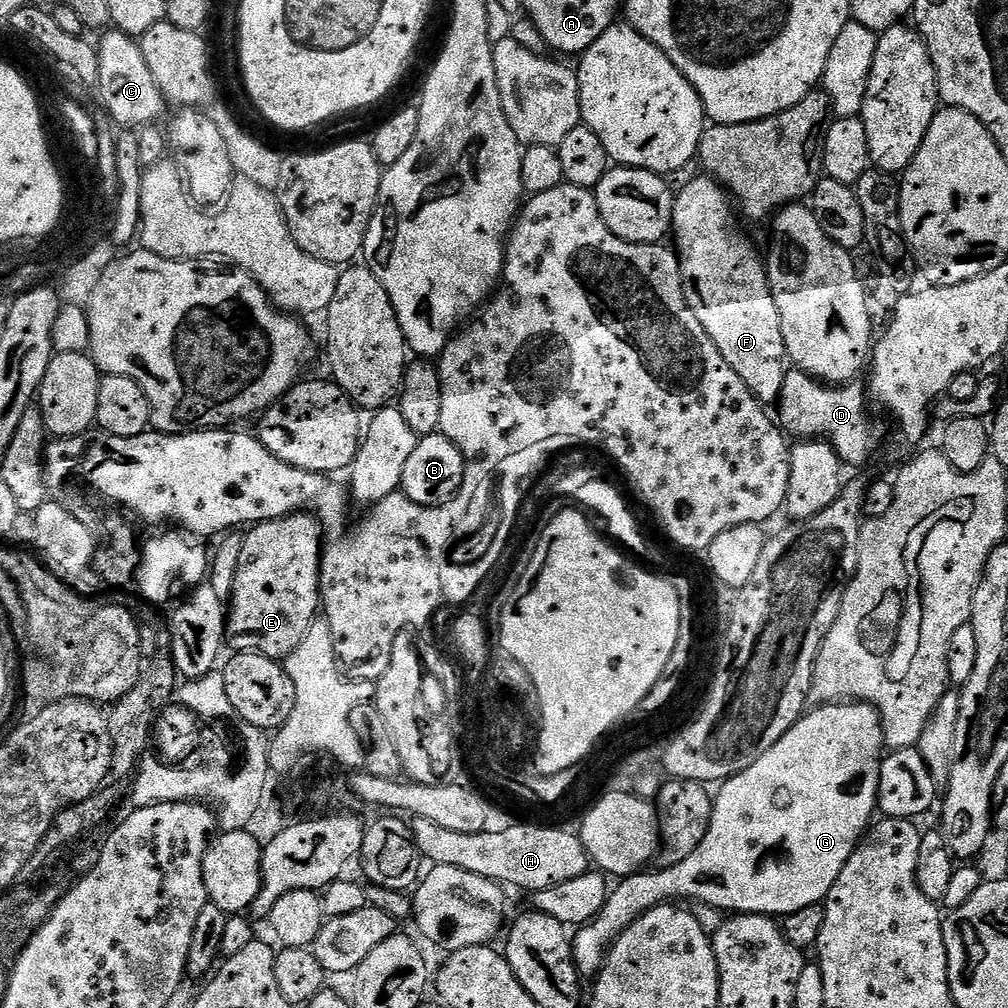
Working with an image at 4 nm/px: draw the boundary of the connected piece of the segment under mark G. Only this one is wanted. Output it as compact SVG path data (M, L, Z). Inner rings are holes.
M833 702L820 704L816 706L813 712L812 709L805 711L804 715L796 721L796 725L782 738L778 738L778 742L774 742L774 746L770 746L770 750L766 750L766 754L762 754L762 758L758 758L758 762L754 762L754 766L746 766L746 770L742 770L737 776L731 776L729 780L725 780L719 785L720 793L715 793L712 802L712 817L710 818L710 826L706 830L706 838L702 838L698 850L694 850L694 854L690 854L690 858L686 858L677 864L657 867L657 872L641 870L635 872L633 876L623 877L617 883L620 885L617 888L615 885L609 891L602 910L598 910L595 918L589 920L586 924L579 925L575 929L576 936L574 932L571 941L572 961L576 963L577 972L584 978L595 977L603 966L604 960L608 957L608 950L614 941L638 917L643 916L645 912L649 912L651 908L657 908L659 904L697 900L694 901L697 905L708 905L711 908L719 909L724 914L751 914L753 916L771 916L773 918L783 918L789 916L794 910L802 910L811 904L820 904L834 886L834 882L838 882L838 874L842 874L842 866L846 866L850 854L854 854L854 850L858 847L860 841L864 839L865 832L868 831L874 817L877 815L876 795L880 785L880 762L885 752L886 745L884 743L884 731L880 725L880 714L872 705L863 702Z

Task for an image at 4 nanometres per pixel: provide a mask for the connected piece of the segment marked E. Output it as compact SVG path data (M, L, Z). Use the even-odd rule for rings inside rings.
M296 512L282 519L266 520L253 525L244 536L242 555L238 558L238 574L234 578L234 590L230 607L226 612L226 644L233 653L256 652L272 660L283 661L310 630L321 611L320 602L320 554L322 529L315 515Z

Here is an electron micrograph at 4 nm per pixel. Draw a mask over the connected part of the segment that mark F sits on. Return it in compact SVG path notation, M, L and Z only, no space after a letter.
M700 174L697 180L692 180L681 192L675 193L672 202L671 235L676 235L674 251L680 260L678 273L686 302L690 310L694 310L694 318L706 330L706 334L718 346L722 358L746 382L750 394L765 406L777 403L782 394L784 377L786 375L786 353L782 338L782 318L778 318L778 306L774 302L772 288L768 285L768 270L762 256L752 249L752 244L736 229L736 216L732 213L733 201L729 193L717 181L707 175Z

